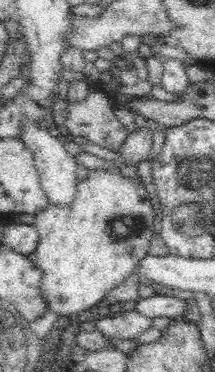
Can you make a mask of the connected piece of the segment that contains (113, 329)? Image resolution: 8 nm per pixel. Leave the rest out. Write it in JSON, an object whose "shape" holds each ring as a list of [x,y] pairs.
{"shape":[[[132,310],[114,316],[98,317],[91,324],[91,329],[110,338],[134,339],[150,326],[151,317]]]}

